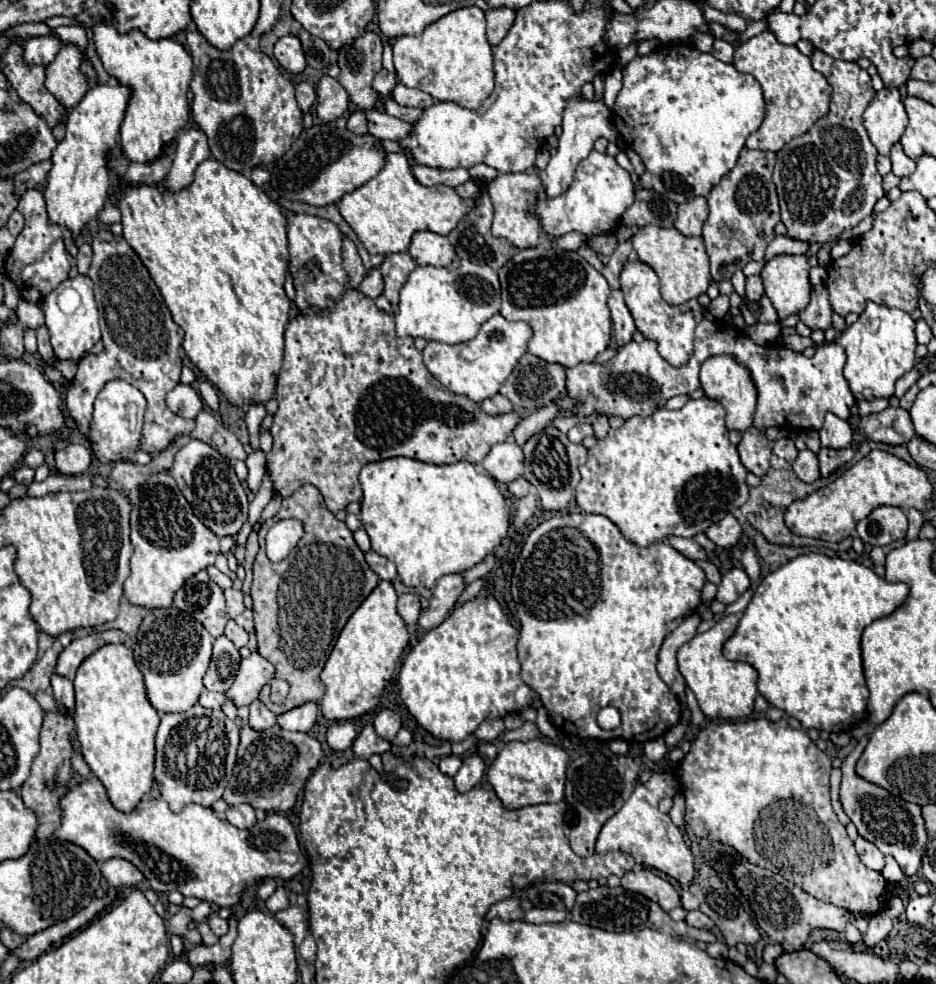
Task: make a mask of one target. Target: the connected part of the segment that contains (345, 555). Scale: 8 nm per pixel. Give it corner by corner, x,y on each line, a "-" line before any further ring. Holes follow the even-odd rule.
306,484
292,496
282,500
282,508
278,514
262,524
258,530
260,540
260,552
254,562
254,582
252,582
252,600
254,600
254,620
256,620
256,634
258,634
258,652
270,660
276,666
276,678
282,678
290,684
290,694
286,696
284,704
274,704
270,700
270,686
262,688
260,700
274,712
282,714
288,712
304,702
318,702
324,696
324,684
320,682
320,672
334,648
334,642
352,616
352,612
364,602
364,598
378,586
380,578
372,572
372,568
366,564
362,550
356,546
354,552
354,538
352,532
346,528
344,522
336,520
332,512
328,512
322,494
318,488
-
282,518
298,518
306,526
306,534
298,542
298,546
290,552
288,558
282,562
270,562
264,548
264,536
270,530
272,524
276,524

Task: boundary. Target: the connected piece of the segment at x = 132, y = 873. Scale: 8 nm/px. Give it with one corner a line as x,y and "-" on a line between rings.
110,858
102,864
102,876
112,888
122,888
122,886
134,886
138,884
144,876
142,872
128,860
124,858

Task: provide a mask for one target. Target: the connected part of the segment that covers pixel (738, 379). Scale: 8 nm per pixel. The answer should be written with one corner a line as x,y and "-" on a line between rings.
712,356
702,364
700,370
700,386
704,390
706,398
712,398
716,402
720,402
726,410
726,428
728,430
738,430
744,432
746,428
752,426
752,416
756,410
756,388
750,380
748,370
738,364
732,356

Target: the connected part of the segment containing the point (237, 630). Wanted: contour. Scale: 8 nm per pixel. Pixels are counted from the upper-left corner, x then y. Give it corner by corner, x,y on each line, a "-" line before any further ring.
228,620
226,630
224,630
224,636
230,638
236,648
242,648
242,646
248,644
248,632
244,628
240,628
234,620

